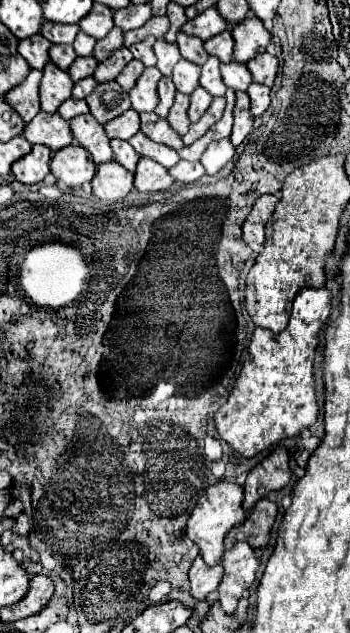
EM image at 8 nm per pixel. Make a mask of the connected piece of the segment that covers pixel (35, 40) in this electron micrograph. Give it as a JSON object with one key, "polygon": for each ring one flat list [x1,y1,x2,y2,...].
{"polygon":[[35,34,19,42,19,54,35,70,43,70,43,66,49,62,49,48,51,48,51,42,41,34]]}

